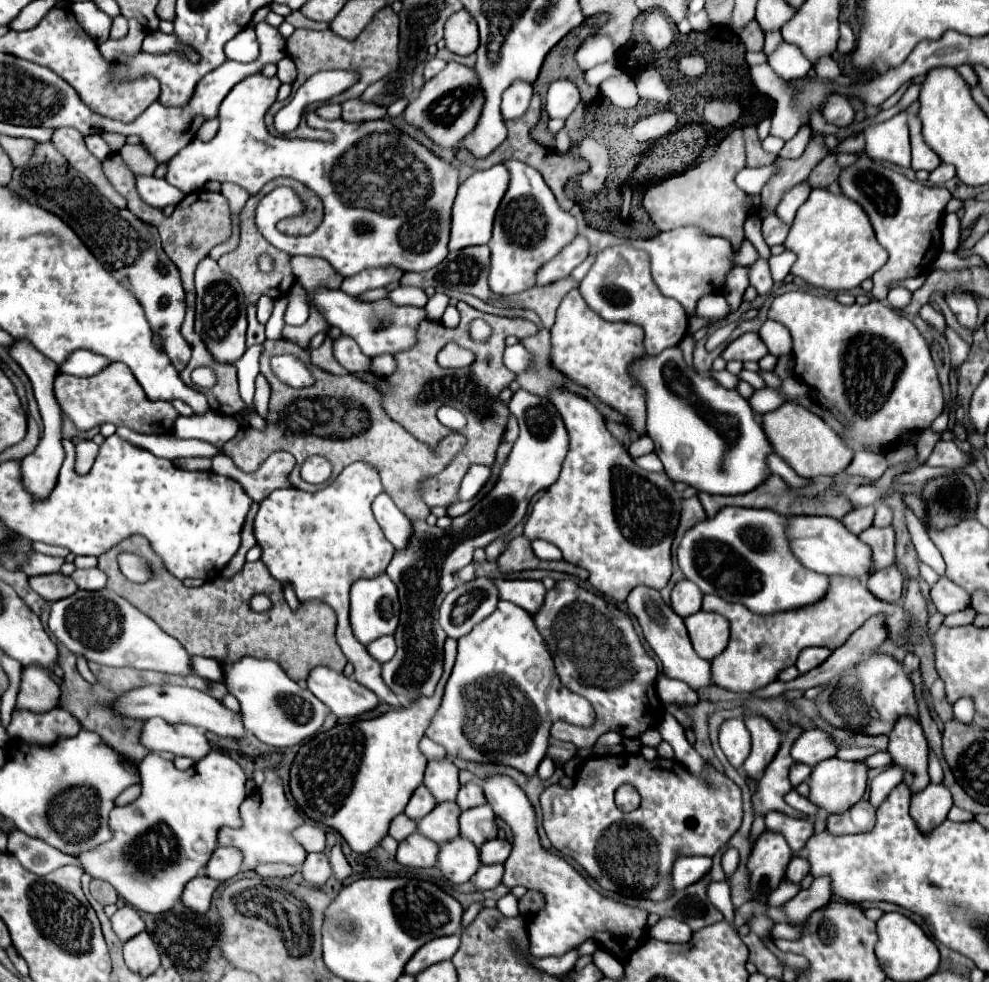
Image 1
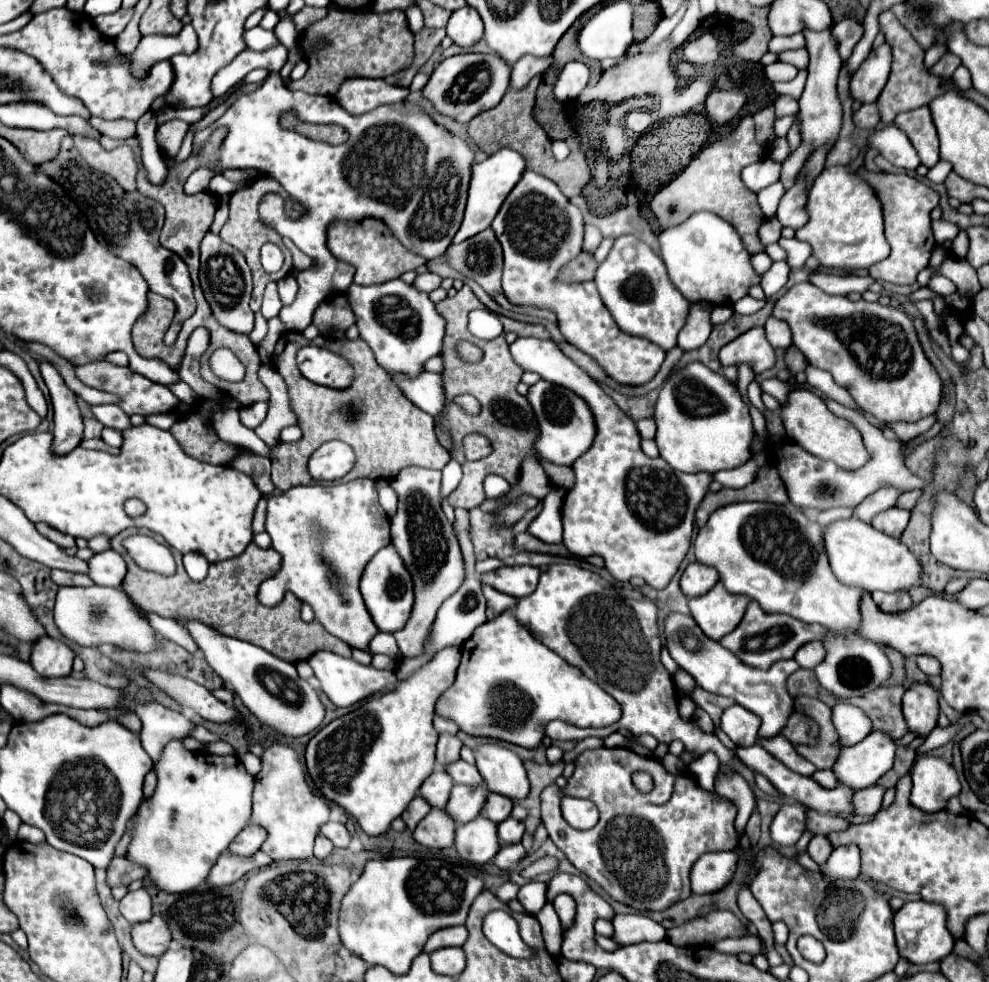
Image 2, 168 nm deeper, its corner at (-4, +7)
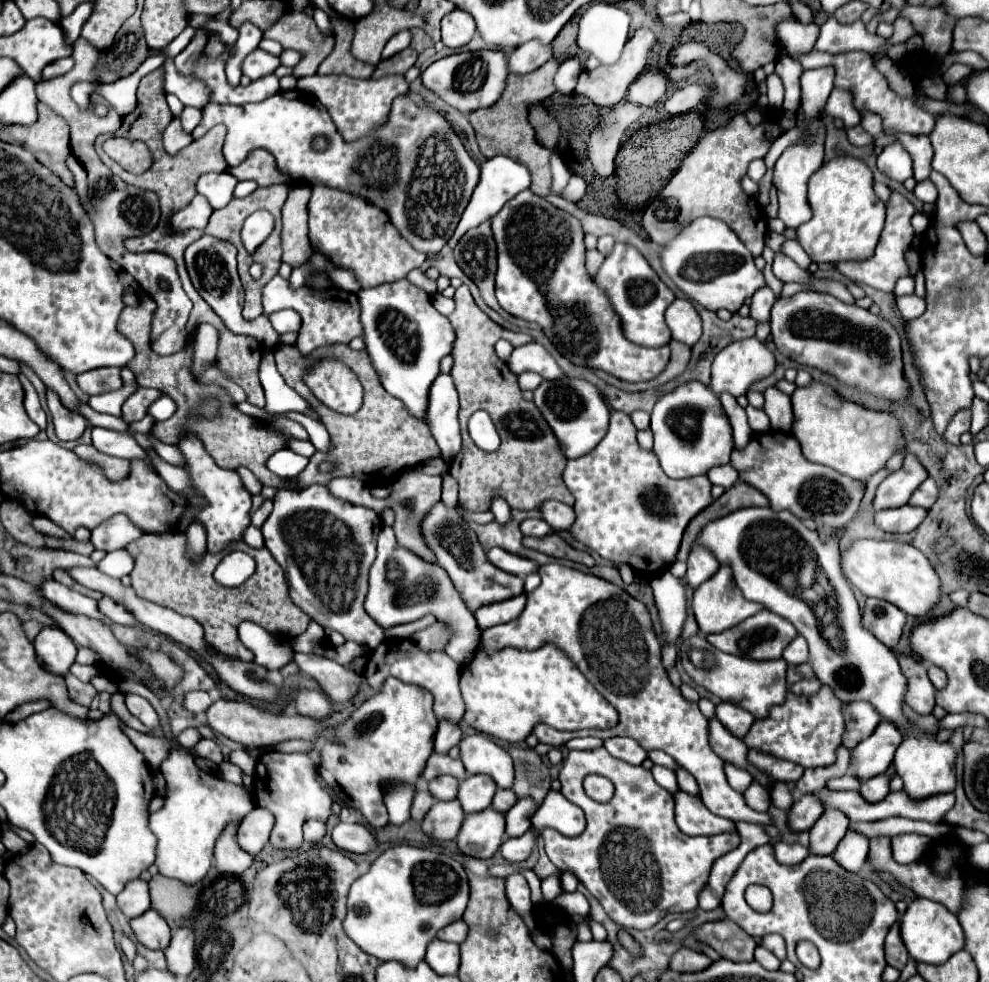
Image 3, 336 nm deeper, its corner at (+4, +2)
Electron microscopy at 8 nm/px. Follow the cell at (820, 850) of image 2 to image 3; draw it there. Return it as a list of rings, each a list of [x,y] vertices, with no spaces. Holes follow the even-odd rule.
[[[825,809],[819,821],[809,831],[809,851],[813,855],[833,855],[839,841],[845,837],[849,819],[837,809]]]

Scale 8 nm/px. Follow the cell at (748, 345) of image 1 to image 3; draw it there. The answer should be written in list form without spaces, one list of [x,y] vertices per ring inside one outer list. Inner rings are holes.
[[[749,337],[749,339],[739,339],[731,345],[727,345],[725,349],[721,349],[713,361],[711,367],[711,383],[709,387],[713,389],[715,395],[729,391],[731,395],[739,397],[743,393],[747,393],[747,389],[751,387],[751,383],[765,379],[773,373],[775,369],[775,357],[773,353],[765,347],[765,343],[761,343],[757,337]]]

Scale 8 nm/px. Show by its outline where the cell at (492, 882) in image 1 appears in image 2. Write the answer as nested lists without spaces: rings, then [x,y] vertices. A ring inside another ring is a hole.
[[[521,842],[517,844],[507,844],[503,846],[497,856],[495,856],[495,864],[501,868],[501,870],[511,870],[521,858],[525,856],[525,848]]]

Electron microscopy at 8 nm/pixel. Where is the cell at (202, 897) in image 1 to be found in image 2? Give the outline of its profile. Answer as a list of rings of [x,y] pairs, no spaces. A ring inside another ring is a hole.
[[[223,852],[217,860],[217,864],[211,868],[211,874],[207,878],[207,884],[213,886],[227,886],[237,882],[241,876],[255,868],[263,868],[271,864],[271,858],[263,852],[257,852],[253,856],[233,856],[231,852]]]

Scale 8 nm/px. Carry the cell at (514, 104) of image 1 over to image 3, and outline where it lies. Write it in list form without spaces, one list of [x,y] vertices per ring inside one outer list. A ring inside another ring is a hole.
[[[529,41],[509,55],[509,73],[527,75],[551,59],[551,47],[539,41]]]

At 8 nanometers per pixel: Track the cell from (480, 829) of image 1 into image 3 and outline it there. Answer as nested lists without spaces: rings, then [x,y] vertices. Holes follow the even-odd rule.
[[[497,789],[493,803],[491,803],[491,809],[499,811],[499,813],[507,813],[515,803],[517,803],[517,797],[513,797],[511,789]]]

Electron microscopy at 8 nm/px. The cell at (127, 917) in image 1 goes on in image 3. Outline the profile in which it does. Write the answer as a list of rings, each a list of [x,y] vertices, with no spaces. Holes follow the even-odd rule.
[[[141,879],[129,881],[129,885],[117,895],[117,905],[119,905],[121,913],[125,913],[127,919],[143,915],[151,907],[147,883]]]

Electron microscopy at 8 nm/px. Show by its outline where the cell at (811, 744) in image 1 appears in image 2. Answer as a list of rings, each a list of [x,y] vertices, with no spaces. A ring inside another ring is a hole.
[[[839,700],[833,706],[833,724],[843,746],[853,746],[871,734],[871,718],[857,706]]]

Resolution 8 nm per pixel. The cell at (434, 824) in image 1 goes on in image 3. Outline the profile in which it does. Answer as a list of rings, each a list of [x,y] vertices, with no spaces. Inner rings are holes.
[[[469,775],[465,781],[459,783],[457,801],[461,803],[461,809],[465,815],[479,813],[491,805],[495,791],[497,791],[497,787],[493,785],[493,781],[489,781],[489,777]]]

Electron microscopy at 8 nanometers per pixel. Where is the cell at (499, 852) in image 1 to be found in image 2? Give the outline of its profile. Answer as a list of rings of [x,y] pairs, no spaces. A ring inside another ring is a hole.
[[[507,818],[499,824],[499,838],[503,844],[515,844],[521,842],[525,832],[525,824],[517,818]]]

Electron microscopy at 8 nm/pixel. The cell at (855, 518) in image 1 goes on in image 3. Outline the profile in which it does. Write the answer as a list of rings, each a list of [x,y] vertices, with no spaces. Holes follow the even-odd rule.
[[[905,455],[903,467],[899,471],[891,473],[877,487],[877,493],[873,499],[873,509],[881,511],[881,509],[893,509],[893,507],[907,505],[913,489],[917,489],[917,485],[925,479],[927,479],[927,473],[925,473],[923,465],[919,465],[919,461],[913,455]]]

